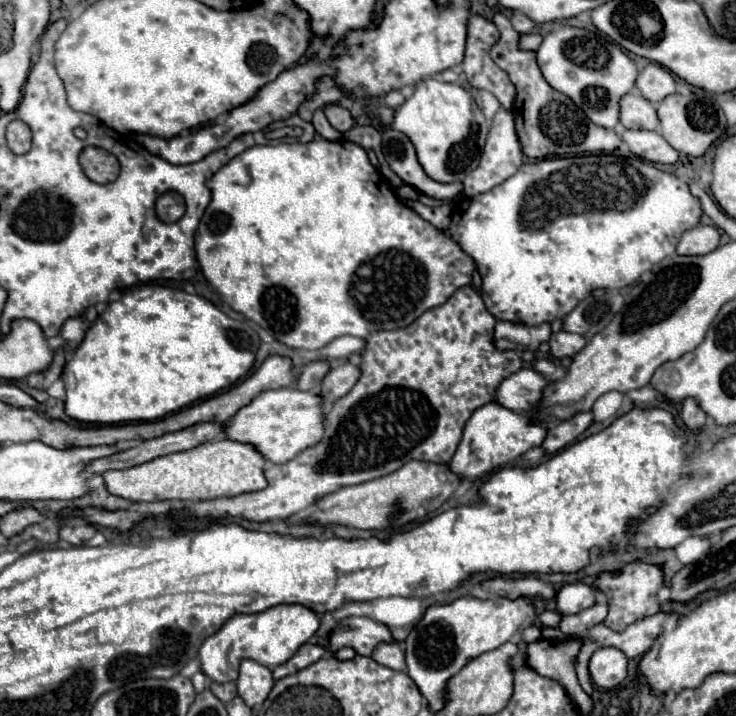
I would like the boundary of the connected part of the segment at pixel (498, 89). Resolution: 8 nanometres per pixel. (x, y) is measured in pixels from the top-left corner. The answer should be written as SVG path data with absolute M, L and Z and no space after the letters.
M471 14L469 22L467 22L467 48L465 48L465 60L463 60L463 70L467 74L467 80L471 86L481 88L481 90L489 90L491 94L497 96L497 100L501 102L503 108L511 110L513 100L515 100L515 86L511 84L509 76L491 60L489 50L495 44L495 40L499 38L499 32L495 28L495 24L491 20L487 20L481 14Z

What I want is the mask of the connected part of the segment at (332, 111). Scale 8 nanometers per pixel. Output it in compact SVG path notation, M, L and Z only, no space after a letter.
M329 104L329 106L325 106L323 112L325 112L329 124L331 124L335 130L339 130L341 134L347 132L347 130L351 130L351 128L357 124L355 118L351 116L351 112L345 110L345 108L341 108L341 106L337 106L337 104Z

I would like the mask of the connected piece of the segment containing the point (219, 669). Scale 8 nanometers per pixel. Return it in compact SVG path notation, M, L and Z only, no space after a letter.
M279 604L257 614L235 614L223 624L219 632L209 636L199 648L201 670L215 682L223 684L237 680L237 664L243 658L251 658L267 668L275 668L287 662L297 652L297 648L303 646L317 632L319 624L319 614L299 604Z

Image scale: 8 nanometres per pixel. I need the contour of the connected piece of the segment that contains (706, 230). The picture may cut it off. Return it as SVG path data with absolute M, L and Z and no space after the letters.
M699 224L693 230L687 230L677 246L677 254L681 256L703 256L713 252L719 246L719 230L713 226Z

